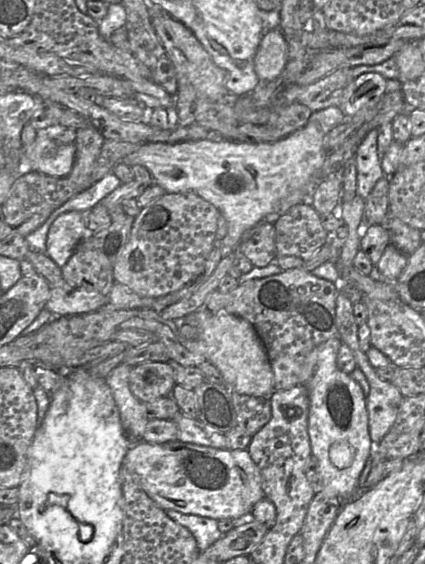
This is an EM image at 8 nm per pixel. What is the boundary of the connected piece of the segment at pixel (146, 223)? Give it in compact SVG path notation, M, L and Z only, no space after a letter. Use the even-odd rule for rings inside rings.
M194 192L164 193L134 218L127 242L112 265L115 283L145 297L175 292L198 276L216 240L220 211Z

